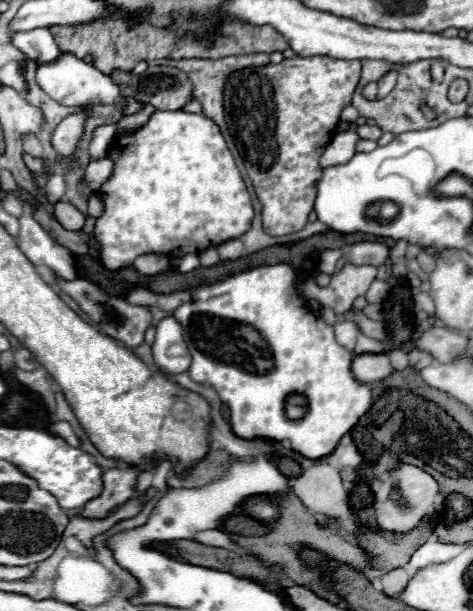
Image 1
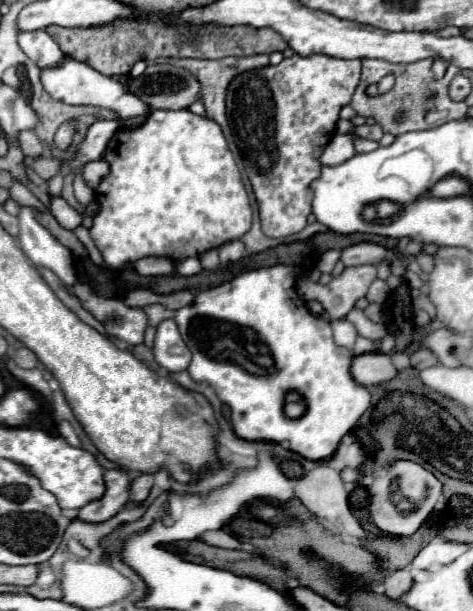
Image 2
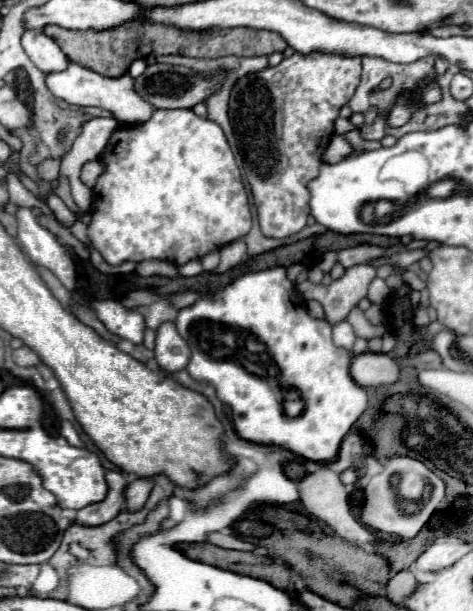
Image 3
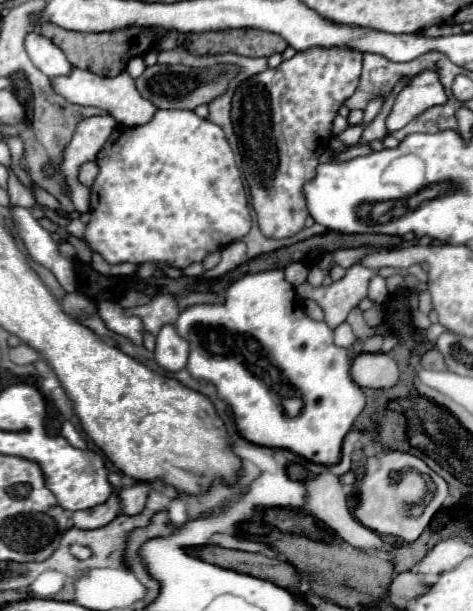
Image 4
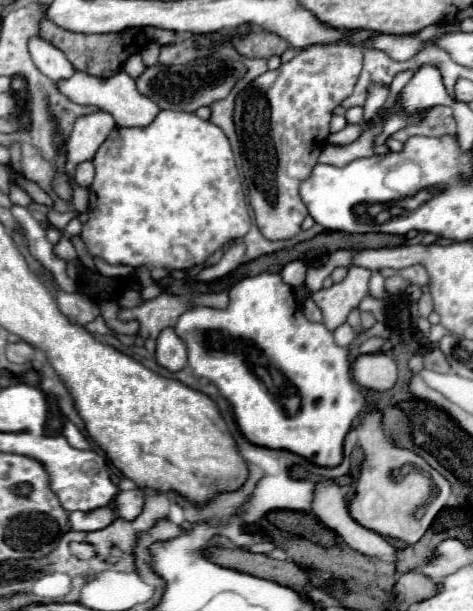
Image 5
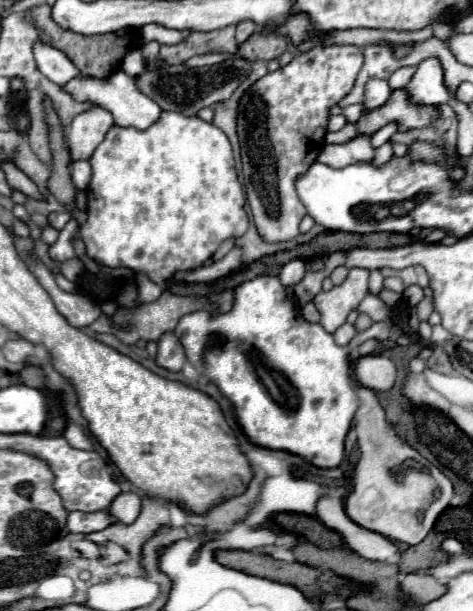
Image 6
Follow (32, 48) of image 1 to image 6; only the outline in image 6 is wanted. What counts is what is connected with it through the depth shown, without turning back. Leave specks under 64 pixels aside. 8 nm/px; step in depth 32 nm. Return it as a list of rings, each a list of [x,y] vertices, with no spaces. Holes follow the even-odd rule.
[[[36,44],[34,58],[36,58],[38,70],[58,86],[66,86],[72,78],[82,76],[82,72],[76,68],[72,60],[68,60],[68,56],[64,56],[64,52],[48,44]]]

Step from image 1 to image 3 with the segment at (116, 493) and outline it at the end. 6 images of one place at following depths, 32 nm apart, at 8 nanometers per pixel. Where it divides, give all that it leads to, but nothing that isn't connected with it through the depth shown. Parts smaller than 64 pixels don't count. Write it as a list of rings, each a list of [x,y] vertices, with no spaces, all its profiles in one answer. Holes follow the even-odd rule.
[[[112,470],[106,474],[106,482],[110,486],[106,500],[102,500],[100,504],[92,504],[88,508],[78,510],[76,518],[74,518],[76,524],[90,526],[90,528],[102,526],[102,524],[110,522],[112,518],[116,518],[124,510],[124,488],[126,488],[124,474],[118,470]]]

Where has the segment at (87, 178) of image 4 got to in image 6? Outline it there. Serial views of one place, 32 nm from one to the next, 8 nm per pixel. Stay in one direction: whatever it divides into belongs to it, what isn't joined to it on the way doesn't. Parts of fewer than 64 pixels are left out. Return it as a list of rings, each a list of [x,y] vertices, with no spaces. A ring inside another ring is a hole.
[[[74,160],[70,164],[70,176],[72,176],[72,184],[78,188],[78,190],[86,190],[88,186],[88,180],[92,176],[92,168],[88,164],[88,160]]]

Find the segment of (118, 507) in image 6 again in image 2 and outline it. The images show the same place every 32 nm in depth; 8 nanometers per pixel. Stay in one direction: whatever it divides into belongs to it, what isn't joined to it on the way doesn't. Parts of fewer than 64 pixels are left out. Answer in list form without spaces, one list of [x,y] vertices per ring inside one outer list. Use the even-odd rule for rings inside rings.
[[[140,474],[130,486],[130,504],[134,504],[134,506],[142,504],[148,498],[152,486],[154,486],[154,476],[152,474]]]

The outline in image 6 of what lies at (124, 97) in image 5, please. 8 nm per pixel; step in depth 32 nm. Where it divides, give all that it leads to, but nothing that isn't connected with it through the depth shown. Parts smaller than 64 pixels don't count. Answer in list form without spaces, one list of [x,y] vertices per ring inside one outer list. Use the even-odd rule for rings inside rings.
[[[122,70],[114,72],[108,80],[98,80],[98,78],[88,78],[88,76],[84,76],[80,80],[72,80],[72,84],[66,84],[64,90],[68,94],[72,94],[74,100],[100,104],[102,108],[106,108],[114,116],[114,122],[118,126],[130,126],[130,128],[136,128],[136,130],[148,130],[154,122],[158,122],[158,118],[162,114],[162,108],[154,100],[144,96],[136,88],[136,82],[130,76],[126,76]]]

